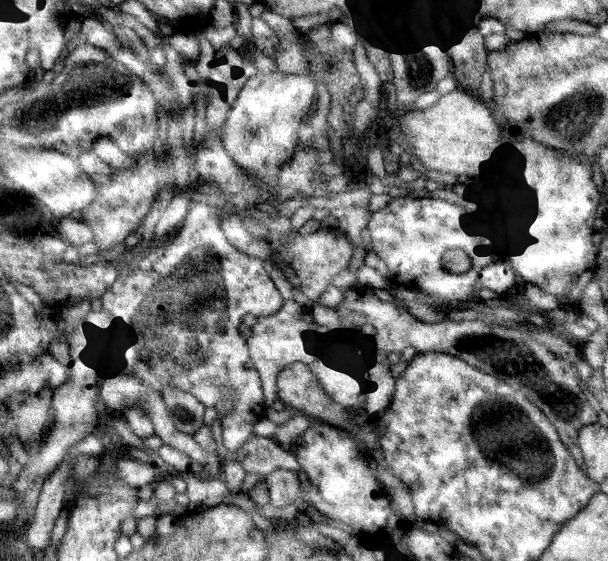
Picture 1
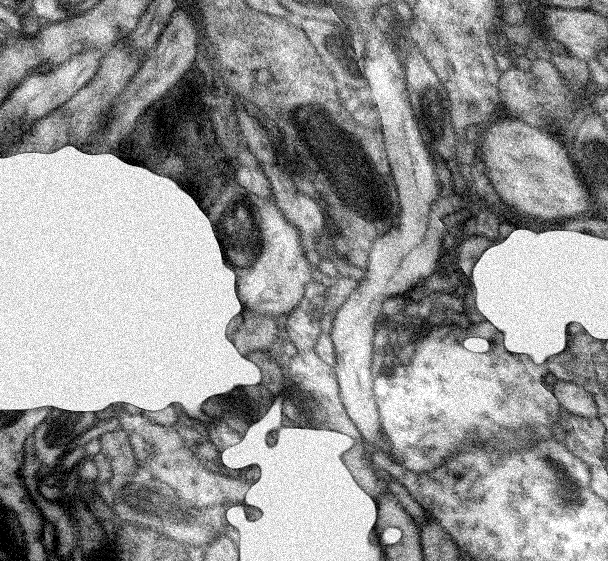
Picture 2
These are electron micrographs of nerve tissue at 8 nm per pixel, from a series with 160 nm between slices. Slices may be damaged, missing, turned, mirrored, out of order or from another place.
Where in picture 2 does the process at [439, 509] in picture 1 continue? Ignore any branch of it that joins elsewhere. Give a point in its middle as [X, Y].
[528, 512]

